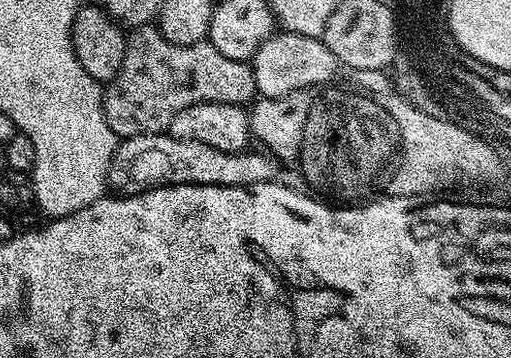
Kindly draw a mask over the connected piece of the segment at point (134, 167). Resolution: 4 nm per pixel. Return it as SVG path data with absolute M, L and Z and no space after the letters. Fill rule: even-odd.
M146 133L136 137L124 137L115 148L115 154L107 176L108 186L116 194L132 197L150 189L166 185L234 185L253 186L266 181L274 182L277 165L266 152L226 153L209 147L209 143L183 141L167 133Z

